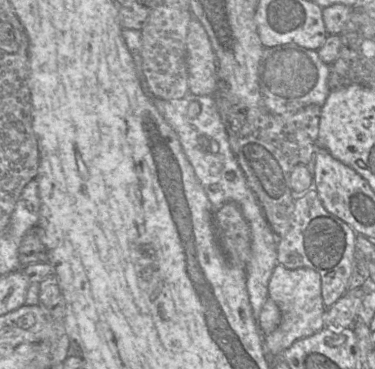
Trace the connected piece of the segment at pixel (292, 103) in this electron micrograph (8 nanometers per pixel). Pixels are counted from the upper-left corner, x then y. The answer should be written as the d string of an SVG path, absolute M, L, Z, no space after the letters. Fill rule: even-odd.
M295 43L264 47L259 62L259 86L262 106L274 114L295 112L309 105L322 107L330 94L328 77L330 65L324 63L318 52Z

